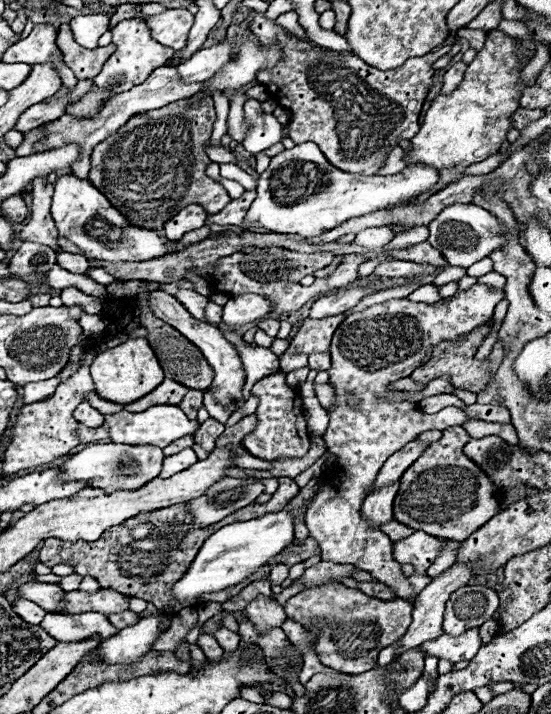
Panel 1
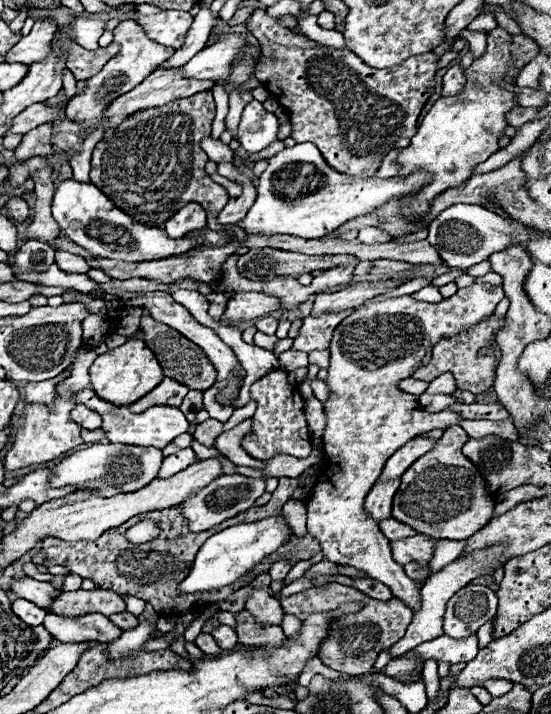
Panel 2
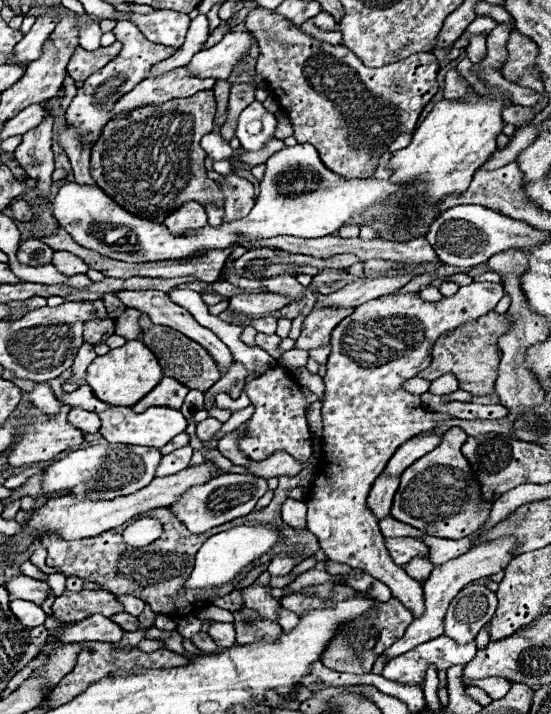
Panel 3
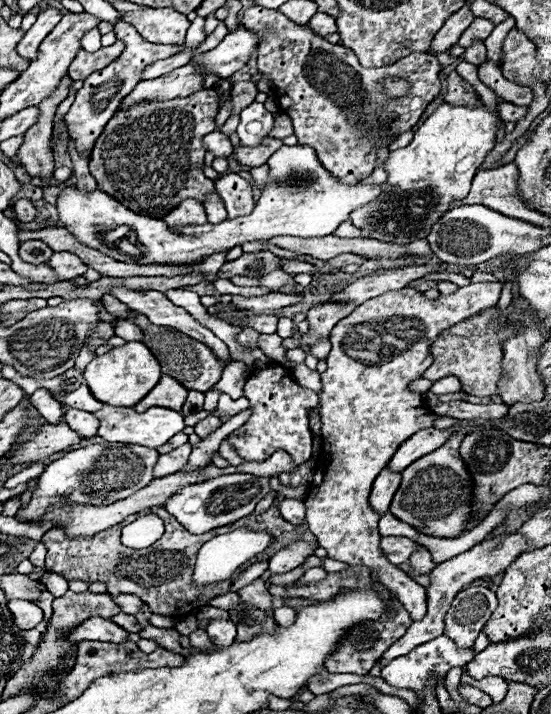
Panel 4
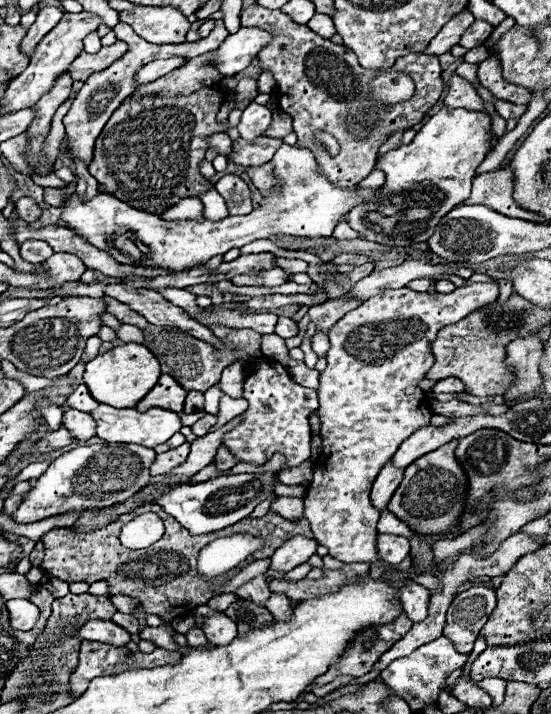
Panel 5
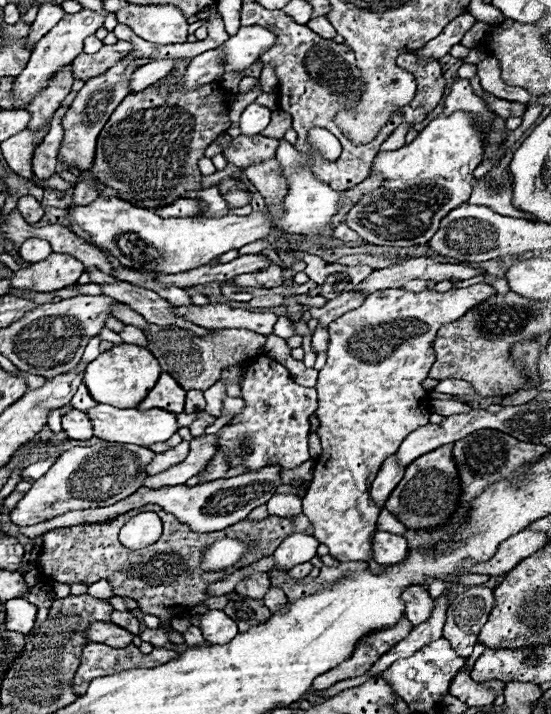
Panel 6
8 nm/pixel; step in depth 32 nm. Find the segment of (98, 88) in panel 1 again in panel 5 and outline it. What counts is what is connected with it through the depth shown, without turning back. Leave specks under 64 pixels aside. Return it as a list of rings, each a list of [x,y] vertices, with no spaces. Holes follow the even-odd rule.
[[[215,20],[214,28],[208,37],[198,41],[198,44],[150,44],[140,38],[128,24],[124,22],[118,22],[114,26],[114,32],[116,32],[116,38],[122,40],[122,42],[128,42],[128,50],[126,54],[116,60],[112,66],[108,66],[106,70],[102,70],[100,74],[92,74],[86,82],[84,82],[84,88],[76,94],[74,102],[72,102],[72,108],[68,110],[68,114],[64,116],[64,126],[66,126],[66,154],[70,158],[80,158],[84,160],[86,164],[92,162],[92,150],[94,150],[94,140],[98,138],[98,134],[102,132],[104,124],[108,122],[108,118],[112,116],[112,112],[122,104],[124,98],[128,98],[132,92],[134,92],[134,74],[140,72],[142,66],[146,66],[148,62],[154,62],[154,60],[164,60],[164,58],[174,58],[174,56],[188,56],[188,58],[194,58],[200,56],[200,54],[206,54],[206,52],[218,48],[218,46],[228,36],[228,31],[225,28],[223,20]]]

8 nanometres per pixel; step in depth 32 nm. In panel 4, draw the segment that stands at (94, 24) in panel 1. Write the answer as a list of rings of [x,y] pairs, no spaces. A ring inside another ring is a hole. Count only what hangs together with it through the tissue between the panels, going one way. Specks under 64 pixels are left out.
[[[92,28],[82,36],[82,48],[86,52],[96,52],[100,48],[100,30]]]

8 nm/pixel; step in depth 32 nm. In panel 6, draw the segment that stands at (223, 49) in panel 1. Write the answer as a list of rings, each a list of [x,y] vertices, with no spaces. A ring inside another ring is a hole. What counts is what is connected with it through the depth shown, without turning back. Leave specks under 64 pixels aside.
[[[240,26],[238,34],[230,36],[222,44],[224,72],[238,72],[258,62],[262,52],[274,46],[276,34],[262,26]]]

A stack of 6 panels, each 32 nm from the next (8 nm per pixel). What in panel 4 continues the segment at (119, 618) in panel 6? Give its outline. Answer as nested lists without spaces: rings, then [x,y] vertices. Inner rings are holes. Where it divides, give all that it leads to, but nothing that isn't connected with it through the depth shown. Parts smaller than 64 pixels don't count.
[[[120,612],[120,614],[112,616],[110,620],[112,620],[112,622],[116,622],[120,628],[124,628],[126,632],[138,632],[138,630],[140,630],[138,620],[136,620],[132,614],[124,614],[124,612]]]

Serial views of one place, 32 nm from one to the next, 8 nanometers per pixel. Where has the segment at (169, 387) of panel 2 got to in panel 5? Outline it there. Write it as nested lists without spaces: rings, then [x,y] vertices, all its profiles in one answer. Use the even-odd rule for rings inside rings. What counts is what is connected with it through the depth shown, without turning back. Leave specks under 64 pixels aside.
[[[162,374],[158,384],[136,404],[136,410],[150,410],[152,406],[164,406],[172,412],[182,412],[186,390],[168,374]]]

